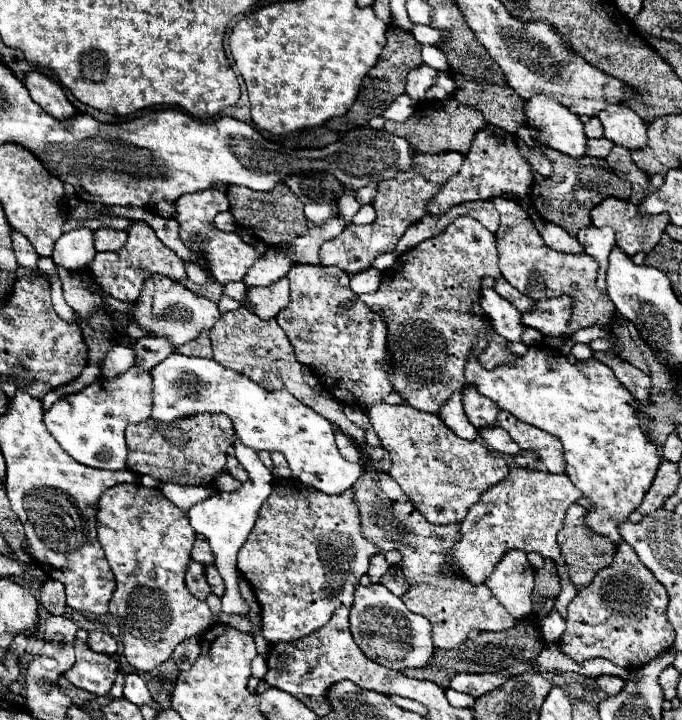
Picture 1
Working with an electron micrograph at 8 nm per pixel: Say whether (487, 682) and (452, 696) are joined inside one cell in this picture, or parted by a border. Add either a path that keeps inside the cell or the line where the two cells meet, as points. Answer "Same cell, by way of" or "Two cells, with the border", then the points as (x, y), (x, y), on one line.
Two cells, with the border (450, 688), (452, 688), (452, 690), (456, 690), (456, 692), (464, 692), (465, 694), (474, 696), (476, 697), (476, 699)

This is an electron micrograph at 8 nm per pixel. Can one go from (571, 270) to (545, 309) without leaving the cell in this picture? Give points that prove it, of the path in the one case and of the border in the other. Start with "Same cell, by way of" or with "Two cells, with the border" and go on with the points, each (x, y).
Two cells, with the border (534, 301), (558, 298), (559, 296), (566, 296), (572, 300), (571, 319), (563, 336), (544, 337)

